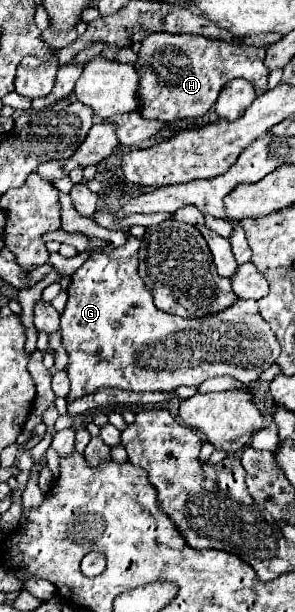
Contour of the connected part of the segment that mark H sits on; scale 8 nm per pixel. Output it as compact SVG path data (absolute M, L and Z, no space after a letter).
M149 34L141 42L135 68L139 70L139 94L143 94L143 118L197 118L217 100L221 88L233 78L249 80L257 90L267 90L269 72L263 70L263 48L211 42L193 34Z

